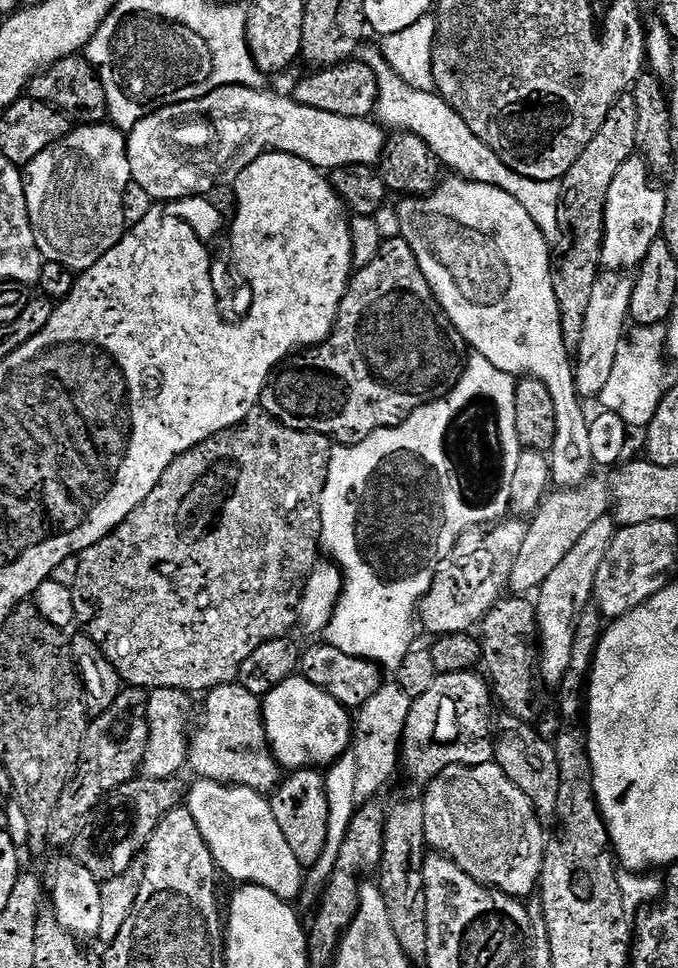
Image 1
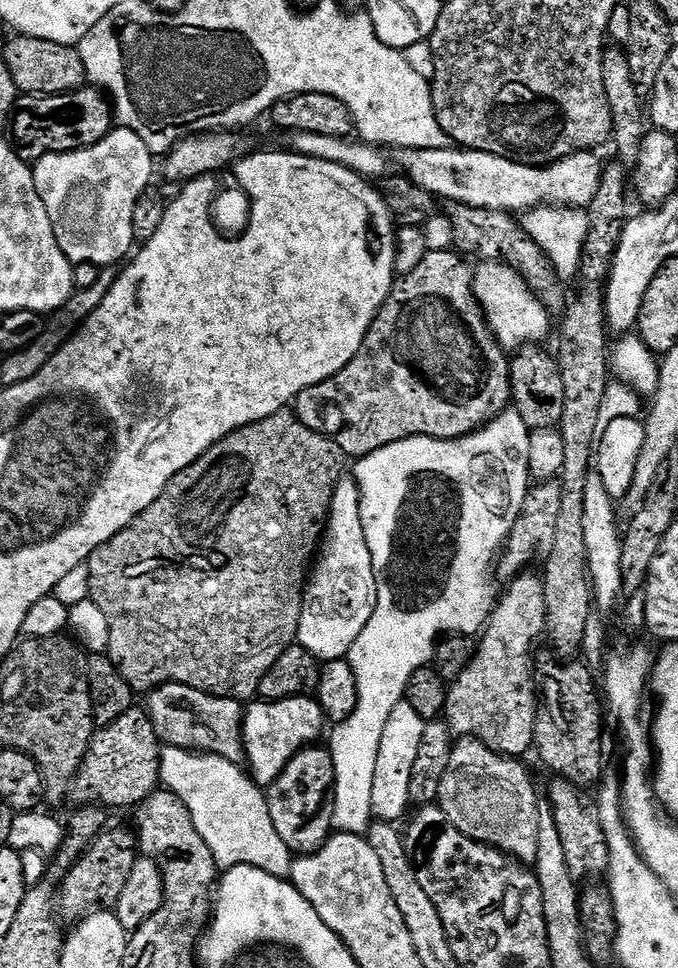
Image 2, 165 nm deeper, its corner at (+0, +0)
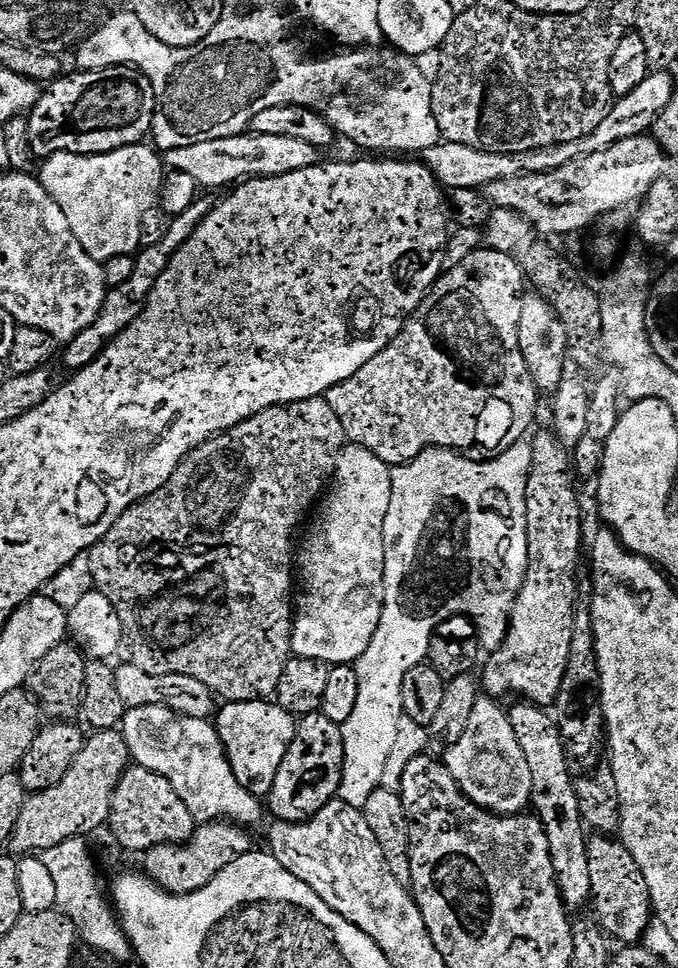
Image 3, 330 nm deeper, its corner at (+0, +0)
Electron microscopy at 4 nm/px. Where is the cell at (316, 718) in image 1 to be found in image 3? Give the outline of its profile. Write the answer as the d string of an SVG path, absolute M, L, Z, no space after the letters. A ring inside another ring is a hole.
M264 698L228 702L223 707L221 712L219 709L215 713L214 727L234 778L249 790L255 789L255 784L263 785L271 781L278 761L284 756L296 732L297 721L285 708L275 702L267 704Z

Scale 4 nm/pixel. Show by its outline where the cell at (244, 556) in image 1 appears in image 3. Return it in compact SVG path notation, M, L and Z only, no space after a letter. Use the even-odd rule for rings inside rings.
M327 399L303 400L293 404L279 404L246 418L238 426L222 432L198 446L170 474L170 478L158 490L133 504L110 526L100 541L93 544L86 553L88 572L92 575L95 591L100 592L111 604L111 611L117 616L123 639L128 644L130 662L138 670L146 670L151 676L182 674L186 678L198 678L224 702L254 700L261 695L264 679L275 677L284 669L285 653L280 653L279 644L285 643L292 630L294 615L294 540L292 531L300 524L304 511L321 499L322 489L334 468L334 457L341 447L340 424Z

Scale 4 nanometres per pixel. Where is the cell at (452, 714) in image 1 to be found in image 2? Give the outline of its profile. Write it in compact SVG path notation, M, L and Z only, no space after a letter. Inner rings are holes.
M532 570L521 572L509 584L512 585L505 592L503 589L502 595L495 601L492 615L488 617L488 623L484 625L482 635L475 645L472 661L466 666L466 670L462 670L460 676L451 681L442 716L453 737L481 740L486 747L499 752L501 756L520 758L527 748L529 751L533 747L536 739L538 684L534 679L534 660L532 664L531 656L532 643L546 632L546 606L544 581L537 573L535 576Z

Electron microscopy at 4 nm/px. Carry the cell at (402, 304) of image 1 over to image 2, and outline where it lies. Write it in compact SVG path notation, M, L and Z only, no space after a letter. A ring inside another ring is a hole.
M452 250L443 252L425 251L423 253L424 257L401 280L399 277L393 283L392 293L388 296L387 303L389 305L404 304L404 309L392 320L391 307L381 308L376 317L372 319L372 329L366 334L358 354L354 354L354 358L350 363L338 375L331 376L329 380L324 380L320 384L303 388L296 395L294 411L298 419L306 426L310 426L310 430L323 432L325 436L329 436L338 445L345 457L359 458L368 456L374 450L378 450L390 442L405 440L408 436L429 436L435 440L457 440L467 436L469 432L479 429L488 421L495 419L505 408L509 407L512 395L512 382L509 378L509 357L488 329L484 309L480 307L472 291L473 269L470 264L468 268L467 262L459 260L454 253L455 251Z

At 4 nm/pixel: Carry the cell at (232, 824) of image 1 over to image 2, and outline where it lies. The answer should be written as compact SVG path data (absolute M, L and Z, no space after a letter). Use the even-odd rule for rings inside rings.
M165 747L160 754L160 784L176 795L186 806L186 810L190 810L190 818L198 834L202 834L202 842L210 846L210 854L214 854L221 869L227 870L245 864L258 870L266 870L266 874L271 876L291 877L294 854L288 849L286 842L278 838L278 830L274 830L274 822L270 822L267 795L241 765L232 764L221 756L212 756L209 752Z

